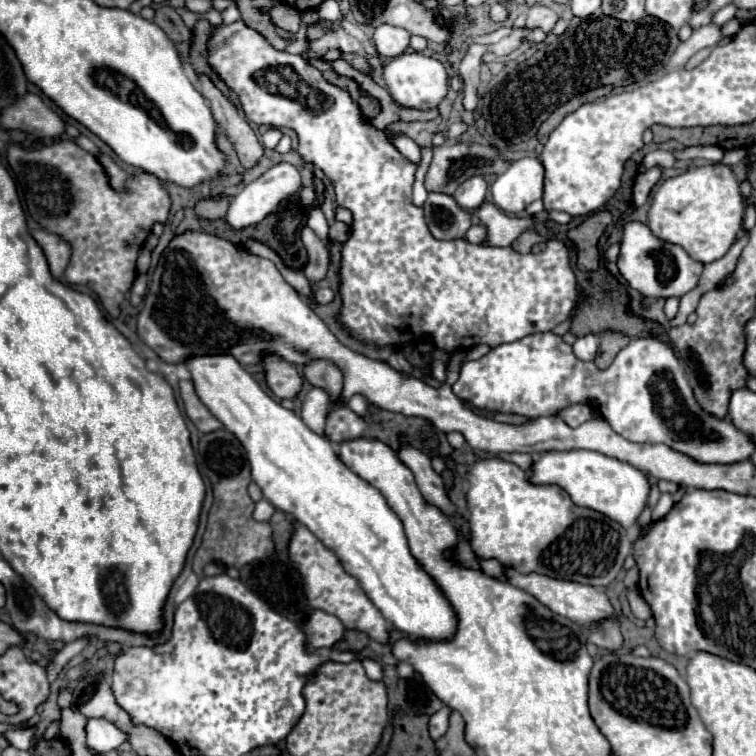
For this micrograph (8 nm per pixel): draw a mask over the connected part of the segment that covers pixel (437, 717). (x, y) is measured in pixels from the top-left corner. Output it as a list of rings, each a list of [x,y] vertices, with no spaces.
[[[442,706],[434,716],[430,716],[428,732],[430,732],[432,740],[438,740],[448,730],[448,714],[450,714],[450,708]]]

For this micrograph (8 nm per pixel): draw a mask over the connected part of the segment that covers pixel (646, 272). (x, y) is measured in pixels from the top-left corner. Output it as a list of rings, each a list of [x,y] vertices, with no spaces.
[[[632,220],[622,226],[620,254],[618,254],[620,274],[626,278],[630,288],[642,292],[650,298],[668,298],[668,296],[684,296],[688,294],[700,280],[704,264],[690,258],[682,246],[658,240],[654,232],[650,232],[648,224]]]

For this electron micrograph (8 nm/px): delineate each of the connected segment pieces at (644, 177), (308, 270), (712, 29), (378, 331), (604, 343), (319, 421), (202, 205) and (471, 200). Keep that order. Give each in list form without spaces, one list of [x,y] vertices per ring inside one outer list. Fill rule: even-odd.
[[[650,168],[646,172],[640,172],[634,180],[634,206],[642,206],[646,204],[650,190],[656,186],[656,182],[660,180],[662,170],[660,168]]]
[[[308,226],[300,230],[300,240],[308,252],[304,274],[310,282],[318,282],[324,278],[326,268],[328,268],[328,246]]]
[[[708,24],[692,32],[692,36],[686,42],[680,42],[678,50],[670,58],[670,68],[682,68],[692,54],[696,54],[702,48],[716,46],[722,40],[722,26]]]
[[[242,20],[234,22],[234,24],[220,24],[214,26],[212,36],[208,38],[208,64],[210,68],[218,74],[218,78],[238,96],[242,110],[246,114],[246,118],[254,124],[268,124],[268,126],[276,126],[276,128],[292,128],[298,134],[300,146],[298,146],[298,154],[302,156],[302,160],[318,170],[322,170],[334,184],[334,192],[336,192],[336,202],[342,204],[344,208],[348,208],[352,212],[352,226],[350,226],[350,236],[342,246],[342,258],[340,258],[340,286],[338,286],[338,294],[342,300],[342,310],[340,310],[340,318],[338,324],[358,342],[368,344],[368,346],[378,346],[378,348],[404,348],[404,346],[412,346],[416,342],[424,342],[430,340],[434,344],[434,348],[446,350],[446,352],[456,352],[460,348],[474,348],[480,344],[488,344],[490,348],[504,344],[504,342],[514,342],[520,340],[528,334],[536,334],[536,332],[548,332],[554,330],[558,324],[562,324],[564,320],[570,318],[574,304],[578,300],[578,290],[576,290],[576,276],[568,264],[568,248],[558,242],[558,240],[548,240],[548,246],[544,252],[540,254],[520,254],[514,248],[490,248],[486,244],[470,244],[464,238],[458,240],[434,240],[434,236],[430,236],[430,228],[426,228],[426,218],[422,212],[422,206],[414,206],[412,202],[412,186],[414,186],[414,174],[416,174],[416,164],[410,162],[406,156],[402,156],[394,144],[390,142],[388,136],[384,136],[382,130],[378,130],[376,126],[372,126],[362,114],[358,104],[350,98],[350,94],[334,84],[328,84],[322,78],[322,72],[314,66],[310,66],[302,56],[294,56],[288,52],[280,52],[276,50],[258,30],[246,26]],[[402,338],[410,338],[410,344],[398,344],[398,340]]]
[[[602,332],[600,334],[600,348],[598,348],[598,356],[596,356],[596,366],[598,368],[608,368],[614,360],[614,356],[630,342],[628,336],[624,334],[616,334],[616,332]]]
[[[312,388],[312,390],[308,390],[308,394],[304,398],[302,420],[316,434],[324,434],[328,404],[330,404],[330,394],[324,388]]]
[[[220,194],[220,196],[214,196],[214,198],[200,200],[200,202],[194,206],[196,216],[208,218],[208,220],[224,218],[224,216],[226,216],[226,208],[228,208],[228,196],[226,196],[226,194]]]
[[[472,176],[470,180],[462,182],[454,192],[456,202],[468,212],[474,212],[484,202],[484,196],[486,196],[486,180],[482,176]]]

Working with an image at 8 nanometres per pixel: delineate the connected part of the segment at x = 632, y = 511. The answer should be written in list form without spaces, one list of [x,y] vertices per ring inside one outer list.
[[[592,450],[544,452],[532,462],[528,476],[534,480],[534,484],[556,484],[564,488],[574,504],[602,512],[604,516],[620,522],[624,528],[636,524],[650,492],[650,484],[642,470]]]

